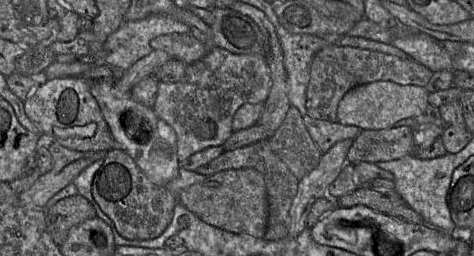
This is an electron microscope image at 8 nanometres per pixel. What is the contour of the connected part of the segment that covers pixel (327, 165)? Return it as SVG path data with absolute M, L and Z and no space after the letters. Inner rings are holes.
M346 139L334 144L322 154L317 167L299 180L298 190L289 211L287 237L295 238L307 227L307 217L312 205L317 199L327 196L328 186L335 181L347 162L347 153L353 141Z

